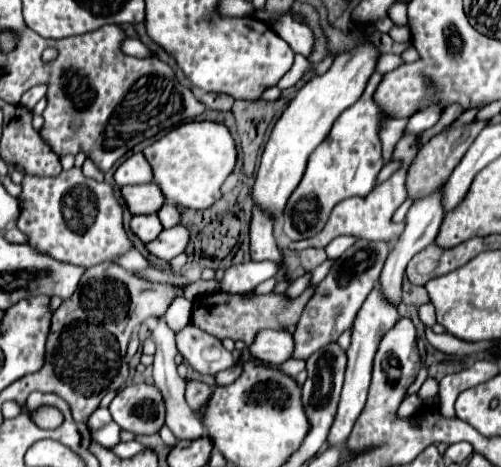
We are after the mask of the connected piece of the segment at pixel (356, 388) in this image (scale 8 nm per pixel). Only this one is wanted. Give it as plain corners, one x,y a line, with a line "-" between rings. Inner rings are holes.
377,287
371,291
371,295
365,299
363,307
359,309
357,313
357,319
353,323
353,339
351,339
351,345
347,349
347,357
349,357
349,363
347,363
347,371
345,371
345,385
343,385
343,391
341,391
341,401
339,401
339,407
337,407
337,415
335,415
335,421
329,429
329,435
327,435
327,443
329,447
341,447
345,441
347,441
347,435
351,433
357,417
361,415
363,407
365,407
365,401
367,401
367,391
369,391
369,383
371,383
371,369
373,369
373,357
375,357
375,351
379,347
379,341
383,339
383,335
395,327
395,323
399,321
399,313
393,305
385,303
383,297
379,295

